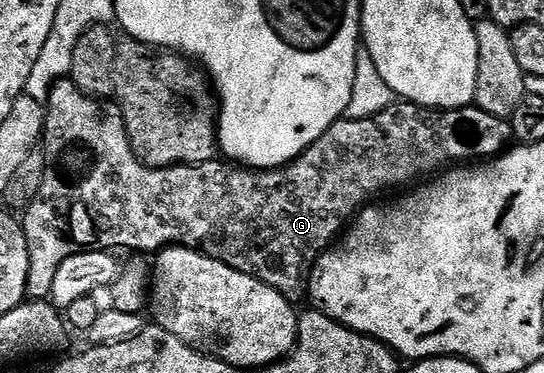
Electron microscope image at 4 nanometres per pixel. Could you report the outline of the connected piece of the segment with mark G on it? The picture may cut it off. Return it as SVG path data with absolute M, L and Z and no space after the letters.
M72 78L60 79L51 89L49 101L45 104L45 134L43 136L43 150L45 152L45 172L43 173L43 189L39 189L39 197L23 212L23 226L27 237L27 249L29 250L29 276L27 277L27 296L33 301L45 301L53 294L55 285L55 273L63 261L67 261L73 255L79 255L82 251L108 251L113 247L126 247L129 253L156 253L166 247L192 247L195 251L201 251L204 255L210 255L223 265L235 269L239 273L247 273L267 285L271 285L283 297L290 301L306 298L309 295L309 282L313 276L313 267L317 264L317 258L324 251L334 246L335 240L342 234L346 226L345 219L352 220L360 212L361 208L372 204L376 195L389 191L392 187L405 187L416 184L450 165L461 165L466 161L488 161L501 154L514 142L513 125L510 120L500 119L476 105L467 107L450 107L438 109L435 107L421 107L418 103L408 101L395 101L383 113L366 119L351 119L342 117L336 119L315 141L302 153L298 159L292 159L283 167L272 169L250 169L244 165L238 165L232 161L214 161L211 163L194 163L182 165L172 169L164 167L149 167L141 163L139 157L131 149L129 134L123 121L123 113L116 102L105 97L88 95L79 89L79 85L73 83Z

